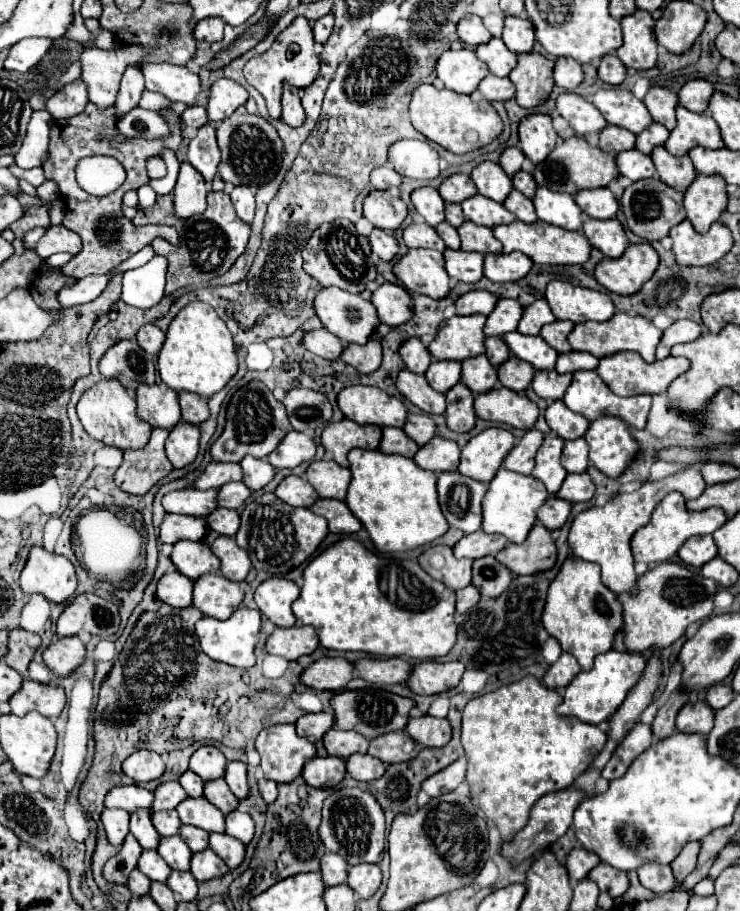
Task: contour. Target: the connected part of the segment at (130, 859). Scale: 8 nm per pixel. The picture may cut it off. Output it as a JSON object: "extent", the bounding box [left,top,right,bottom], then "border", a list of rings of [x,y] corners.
{"extent":[104,834,142,884],"border":[[[132,834],[126,836],[126,844],[122,844],[122,848],[118,850],[118,856],[112,856],[106,866],[104,866],[104,878],[110,882],[118,882],[118,884],[126,884],[128,874],[136,868],[136,860],[142,852],[142,846],[138,844],[138,840],[134,840]]]}

